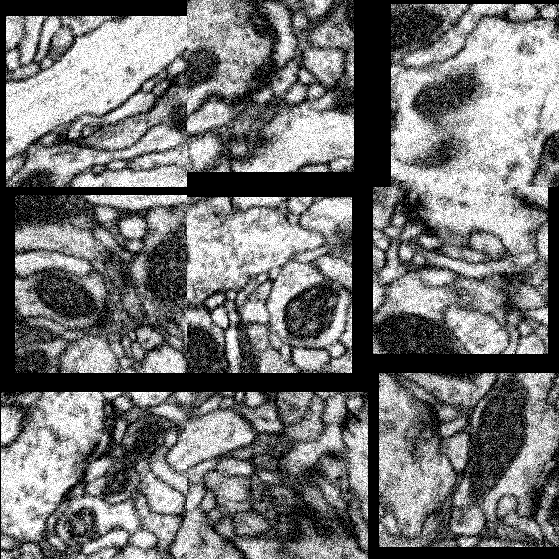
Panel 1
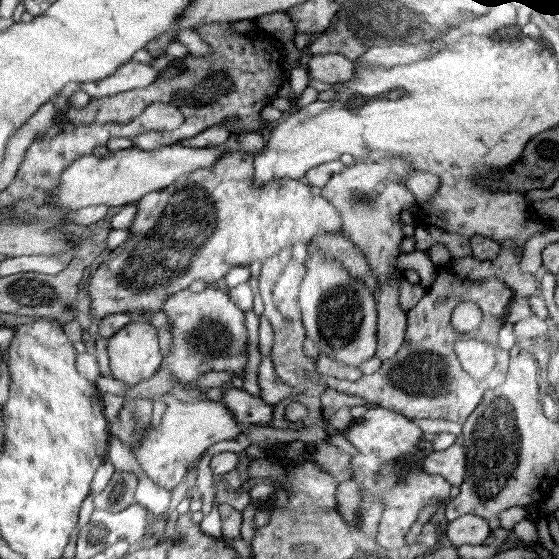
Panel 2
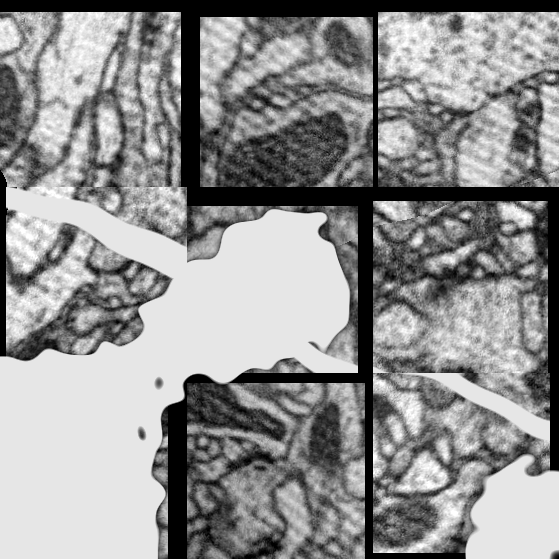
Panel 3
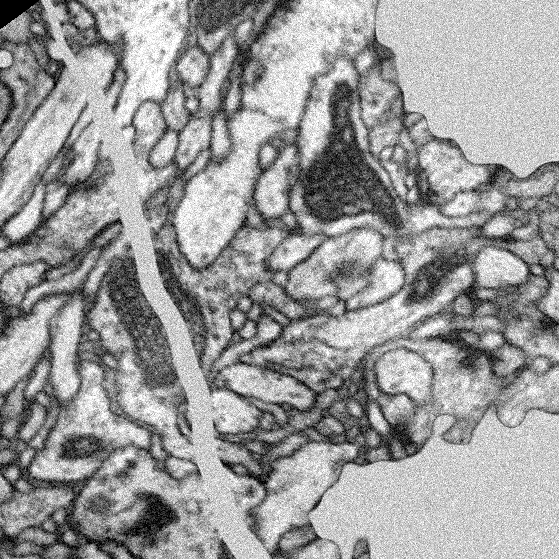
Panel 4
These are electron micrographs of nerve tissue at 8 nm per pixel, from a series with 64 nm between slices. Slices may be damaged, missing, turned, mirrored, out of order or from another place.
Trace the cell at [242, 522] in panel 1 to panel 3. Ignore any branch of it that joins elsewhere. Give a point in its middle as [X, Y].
[521, 248]

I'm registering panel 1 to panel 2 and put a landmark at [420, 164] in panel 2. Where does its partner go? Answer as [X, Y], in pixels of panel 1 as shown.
[443, 178]

